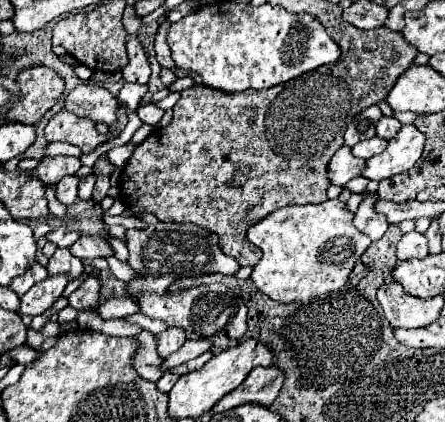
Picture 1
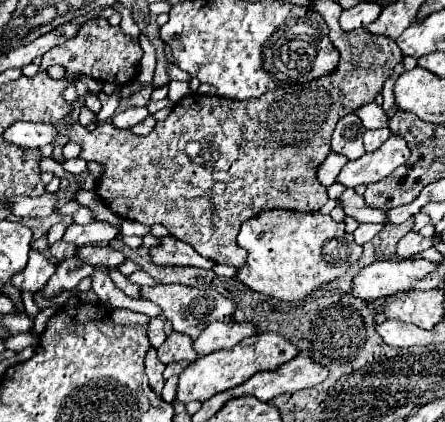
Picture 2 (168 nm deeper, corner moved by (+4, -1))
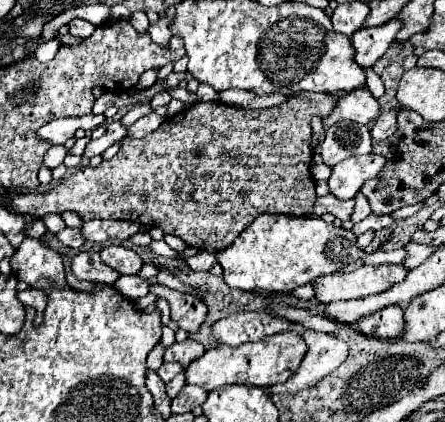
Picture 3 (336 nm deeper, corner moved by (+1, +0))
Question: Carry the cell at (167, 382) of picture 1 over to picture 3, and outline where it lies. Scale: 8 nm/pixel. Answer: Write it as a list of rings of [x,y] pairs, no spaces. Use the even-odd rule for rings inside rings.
[[[179,373],[179,375],[175,375],[169,383],[165,383],[165,389],[167,389],[167,395],[173,399],[181,389],[183,389],[183,385],[185,385],[185,373]]]

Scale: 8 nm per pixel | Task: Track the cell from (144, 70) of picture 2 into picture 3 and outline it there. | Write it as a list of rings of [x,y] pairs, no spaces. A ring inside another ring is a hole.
[[[142,11],[134,12],[130,17],[129,21],[137,32],[139,33],[148,32],[150,22],[147,15],[144,12]]]

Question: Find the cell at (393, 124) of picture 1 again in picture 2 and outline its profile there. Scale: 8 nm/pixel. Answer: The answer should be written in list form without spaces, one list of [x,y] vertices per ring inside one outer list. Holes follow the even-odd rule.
[[[370,102],[366,106],[362,106],[360,110],[356,110],[358,118],[362,120],[362,124],[370,130],[376,130],[376,128],[386,128],[388,126],[388,116],[386,112],[382,110],[382,106],[378,106],[376,102]]]

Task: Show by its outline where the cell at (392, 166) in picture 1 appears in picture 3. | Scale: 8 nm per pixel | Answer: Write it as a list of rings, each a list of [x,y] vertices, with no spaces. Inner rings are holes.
[[[369,153],[361,157],[349,157],[337,165],[333,165],[333,173],[327,179],[329,193],[337,199],[355,199],[361,185],[375,177],[385,165],[385,157]]]

